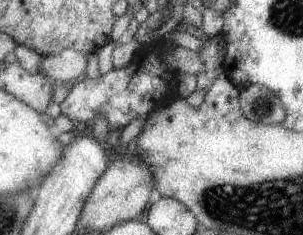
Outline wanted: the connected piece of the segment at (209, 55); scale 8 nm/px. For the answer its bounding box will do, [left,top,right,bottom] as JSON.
[198,33,226,91]

